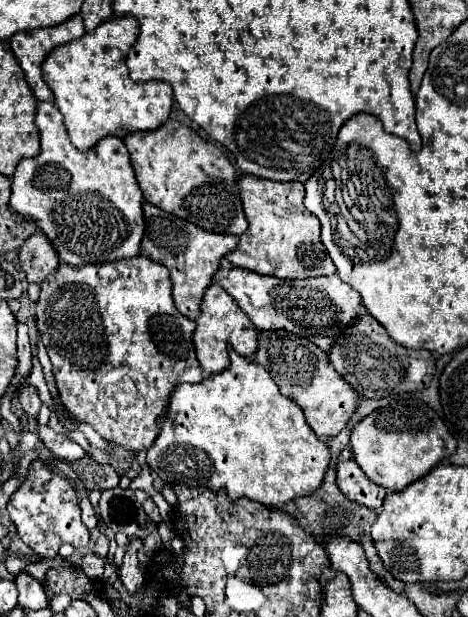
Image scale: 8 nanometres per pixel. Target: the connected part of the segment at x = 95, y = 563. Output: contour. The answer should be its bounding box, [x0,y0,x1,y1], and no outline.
[79,553,105,581]

